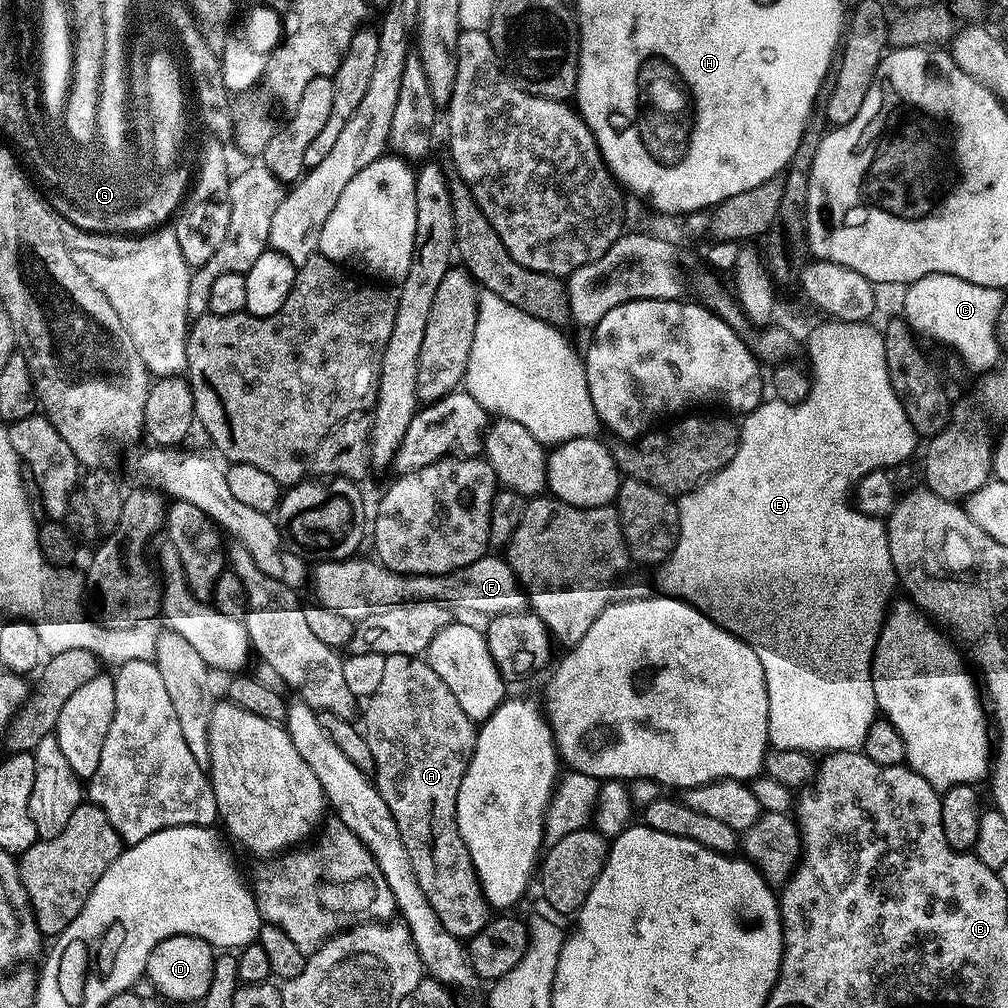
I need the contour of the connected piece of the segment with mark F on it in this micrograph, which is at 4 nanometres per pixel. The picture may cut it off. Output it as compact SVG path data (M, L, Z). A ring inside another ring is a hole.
M485 554L470 562L470 566L462 566L453 572L447 572L441 576L430 574L418 574L417 576L405 576L403 572L392 572L375 559L360 560L361 558L349 558L347 560L324 560L310 576L310 584L316 587L316 596L321 605L333 610L349 610L355 604L363 600L369 600L372 606L387 606L389 604L403 604L409 600L438 600L449 605L461 604L472 612L485 612L485 617L491 618L500 615L501 612L518 612L525 607L524 592L521 581L516 579L516 571L508 565L503 555L492 556Z

